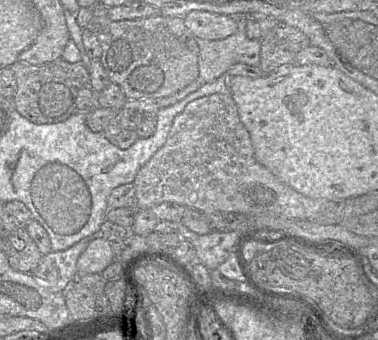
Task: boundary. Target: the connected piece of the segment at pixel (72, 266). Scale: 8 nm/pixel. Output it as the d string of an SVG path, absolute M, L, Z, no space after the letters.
M84 238L64 251L42 256L36 270L31 273L38 285L49 292L64 292L76 280L76 263L90 238Z

